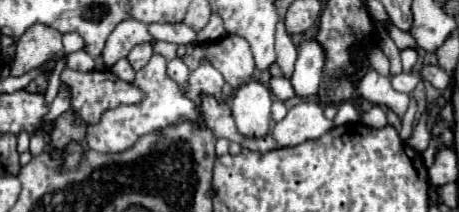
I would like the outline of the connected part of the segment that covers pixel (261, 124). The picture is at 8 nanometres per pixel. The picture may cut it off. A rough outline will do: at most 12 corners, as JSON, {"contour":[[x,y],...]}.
{"contour":[[259,79],[229,101],[237,129],[263,137],[271,123],[271,91]]}

